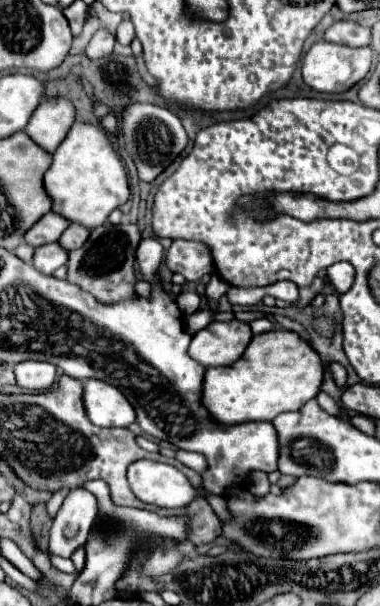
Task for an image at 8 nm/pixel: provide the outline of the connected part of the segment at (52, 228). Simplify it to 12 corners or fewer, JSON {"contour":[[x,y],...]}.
{"contour":[[47,212],[25,234],[25,244],[37,248],[57,242],[69,222]]}

